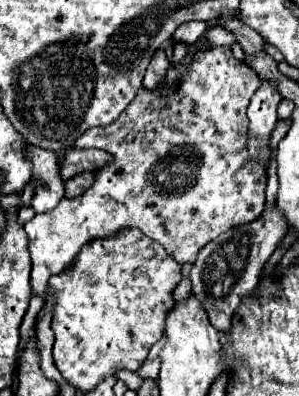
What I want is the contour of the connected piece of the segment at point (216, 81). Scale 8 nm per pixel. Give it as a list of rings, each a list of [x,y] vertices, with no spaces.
[[[199,49],[193,65],[179,85],[167,89],[165,83],[161,83],[153,91],[141,87],[117,123],[91,127],[85,131],[77,139],[75,147],[105,149],[113,155],[113,161],[97,171],[93,187],[89,187],[83,195],[63,199],[53,211],[35,215],[25,223],[33,263],[33,293],[43,295],[47,279],[65,271],[87,243],[113,237],[125,227],[141,229],[147,237],[159,241],[177,263],[185,265],[195,263],[197,253],[205,247],[205,243],[217,239],[233,225],[237,227],[257,219],[265,205],[267,173],[261,171],[261,167],[253,167],[253,163],[249,163],[249,155],[245,151],[245,131],[249,125],[245,111],[253,91],[257,91],[259,85],[261,77],[253,67],[247,67],[245,61],[239,61],[233,55],[225,55],[225,51]]]

